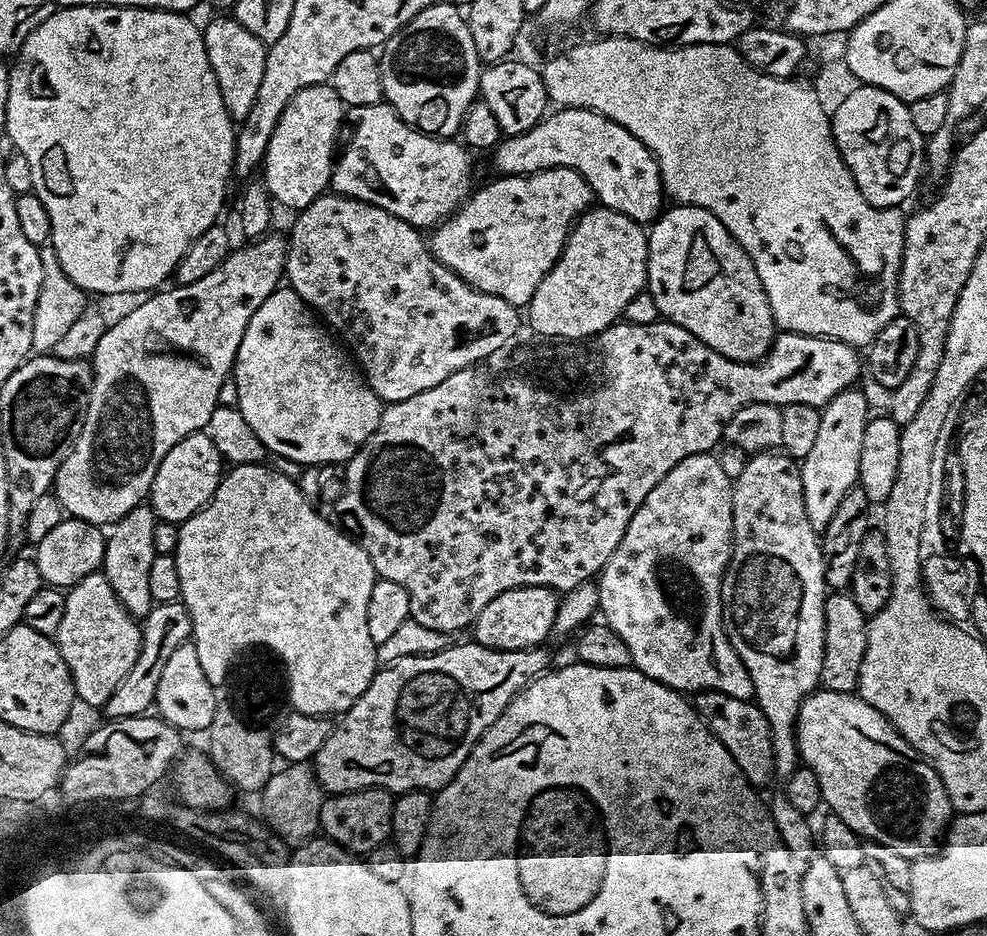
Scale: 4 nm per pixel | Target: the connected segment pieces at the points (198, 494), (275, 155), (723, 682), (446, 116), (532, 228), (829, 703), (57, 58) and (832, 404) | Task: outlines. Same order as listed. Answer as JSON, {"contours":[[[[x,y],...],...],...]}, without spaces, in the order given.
{"contours":[[[[207,431],[191,432],[182,442],[175,444],[162,458],[158,470],[154,474],[154,482],[150,493],[153,512],[160,520],[177,526],[190,519],[211,500],[216,488],[220,485],[222,475],[222,457],[218,454],[218,446],[210,442]]],[[[331,83],[306,86],[292,95],[274,126],[274,134],[270,134],[262,165],[262,183],[279,207],[281,204],[299,210],[329,191],[337,151],[336,135],[343,120],[345,123],[346,105]]],[[[712,454],[686,457],[682,462],[678,462],[678,466],[671,468],[666,478],[662,478],[662,482],[658,482],[654,490],[650,490],[650,494],[646,494],[634,518],[630,518],[630,526],[626,526],[626,534],[622,534],[622,542],[618,542],[618,550],[610,554],[606,566],[599,574],[600,606],[598,612],[603,623],[610,625],[614,634],[618,634],[622,642],[626,642],[627,648],[630,649],[631,667],[637,668],[642,674],[654,678],[658,683],[681,694],[721,692],[730,694],[730,698],[752,700],[750,674],[746,666],[742,666],[742,658],[738,658],[734,646],[730,646],[724,633],[724,600],[720,597],[720,582],[724,579],[724,574],[728,570],[728,562],[732,558],[732,485],[734,480],[731,475],[728,477],[727,470],[714,457],[715,455]]],[[[437,2],[434,6],[426,6],[426,10],[422,10],[422,14],[414,14],[414,18],[410,18],[410,22],[406,22],[406,26],[402,26],[402,30],[398,30],[383,44],[379,49],[378,59],[380,62],[380,91],[383,99],[395,110],[396,115],[401,116],[411,128],[417,128],[418,131],[424,132],[427,136],[438,136],[441,138],[455,137],[463,129],[464,115],[468,113],[470,106],[476,103],[480,94],[482,62],[474,50],[474,38],[470,34],[465,13],[461,9],[459,12],[454,5],[444,4],[444,2]]],[[[547,168],[522,176],[501,175],[496,179],[500,180],[490,181],[485,188],[477,187],[447,220],[431,229],[430,251],[434,259],[454,270],[471,288],[494,294],[520,310],[534,298],[538,282],[542,282],[564,249],[573,223],[593,207],[594,197],[586,178],[569,168]]],[[[817,690],[812,695],[807,696],[800,707],[800,713],[796,719],[796,729],[801,761],[810,770],[814,770],[814,774],[818,774],[818,786],[822,786],[822,794],[824,795],[823,803],[832,807],[829,808],[831,815],[842,818],[842,822],[846,822],[846,826],[850,826],[850,830],[854,830],[864,840],[873,840],[882,846],[890,846],[890,850],[902,854],[902,858],[906,858],[909,862],[920,860],[923,856],[931,856],[937,851],[938,845],[945,839],[954,819],[952,800],[948,797],[946,786],[934,770],[934,766],[921,758],[914,750],[914,746],[910,746],[910,742],[906,742],[906,738],[902,738],[900,731],[882,713],[874,710],[874,706],[870,706],[859,694]]],[[[84,4],[81,8],[64,8],[61,12],[60,9],[53,11],[52,16],[46,18],[46,22],[42,22],[42,26],[38,26],[38,30],[34,30],[34,34],[30,34],[30,38],[26,38],[26,42],[22,42],[20,51],[15,53],[14,67],[8,73],[6,126],[3,131],[12,139],[13,146],[24,155],[24,160],[28,163],[28,176],[32,179],[30,188],[42,202],[42,206],[46,206],[46,214],[50,216],[50,234],[52,235],[50,246],[54,250],[54,254],[58,256],[58,262],[62,266],[66,278],[70,278],[70,282],[74,282],[85,294],[97,292],[100,296],[120,296],[123,292],[148,294],[159,289],[165,283],[163,280],[167,276],[169,279],[175,273],[178,262],[182,258],[182,254],[186,254],[190,242],[194,242],[194,238],[198,238],[198,234],[210,230],[210,226],[221,219],[220,211],[224,208],[224,195],[228,192],[228,179],[233,179],[234,176],[232,162],[236,153],[237,129],[234,127],[232,116],[222,102],[222,90],[218,90],[218,82],[214,78],[214,70],[210,66],[201,25],[199,23],[196,25],[191,20],[192,18],[191,15],[182,12],[160,12],[156,8],[114,8],[111,6],[91,8],[90,5]]],[[[859,387],[847,388],[842,394],[830,398],[830,402],[820,409],[818,434],[810,454],[806,454],[798,464],[802,478],[802,498],[806,506],[806,518],[818,534],[834,518],[842,498],[858,484],[858,458],[862,458],[862,434],[870,419],[868,400],[859,392]]]]}

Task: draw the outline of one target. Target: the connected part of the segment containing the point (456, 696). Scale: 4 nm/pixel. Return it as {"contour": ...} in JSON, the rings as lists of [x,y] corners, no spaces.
{"contour":[[[475,642],[455,644],[429,656],[398,658],[377,671],[370,686],[366,686],[363,694],[335,721],[337,724],[331,725],[326,742],[316,751],[316,781],[325,793],[385,788],[387,792],[399,794],[445,788],[466,762],[472,747],[480,741],[480,735],[527,684],[549,667],[544,646],[494,650]]]}

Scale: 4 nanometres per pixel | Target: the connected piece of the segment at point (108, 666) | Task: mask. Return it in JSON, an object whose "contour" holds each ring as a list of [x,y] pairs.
{"contour":[[[103,571],[92,572],[66,592],[66,614],[55,634],[56,649],[70,670],[77,701],[96,710],[118,690],[118,682],[130,674],[140,653],[142,628],[137,617],[131,616],[118,602]]]}

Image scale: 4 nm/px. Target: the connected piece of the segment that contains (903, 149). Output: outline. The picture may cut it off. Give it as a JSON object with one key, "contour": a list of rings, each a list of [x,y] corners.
{"contour":[[[861,84],[850,98],[842,104],[830,117],[832,121],[832,137],[840,157],[846,162],[858,190],[862,190],[862,198],[875,208],[894,208],[903,205],[903,200],[912,196],[916,183],[920,180],[920,168],[925,167],[924,146],[926,138],[918,134],[914,121],[910,118],[910,110],[905,101],[899,100],[881,88],[869,84]]]}

